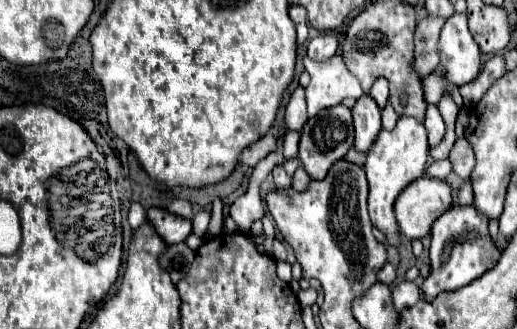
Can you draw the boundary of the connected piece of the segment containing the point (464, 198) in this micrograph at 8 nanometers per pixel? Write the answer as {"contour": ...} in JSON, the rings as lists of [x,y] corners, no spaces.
{"contour":[[[464,180],[464,182],[460,184],[460,188],[458,188],[458,192],[456,192],[456,200],[454,200],[454,202],[472,206],[472,188],[470,188],[470,182],[468,182],[468,180]]]}

